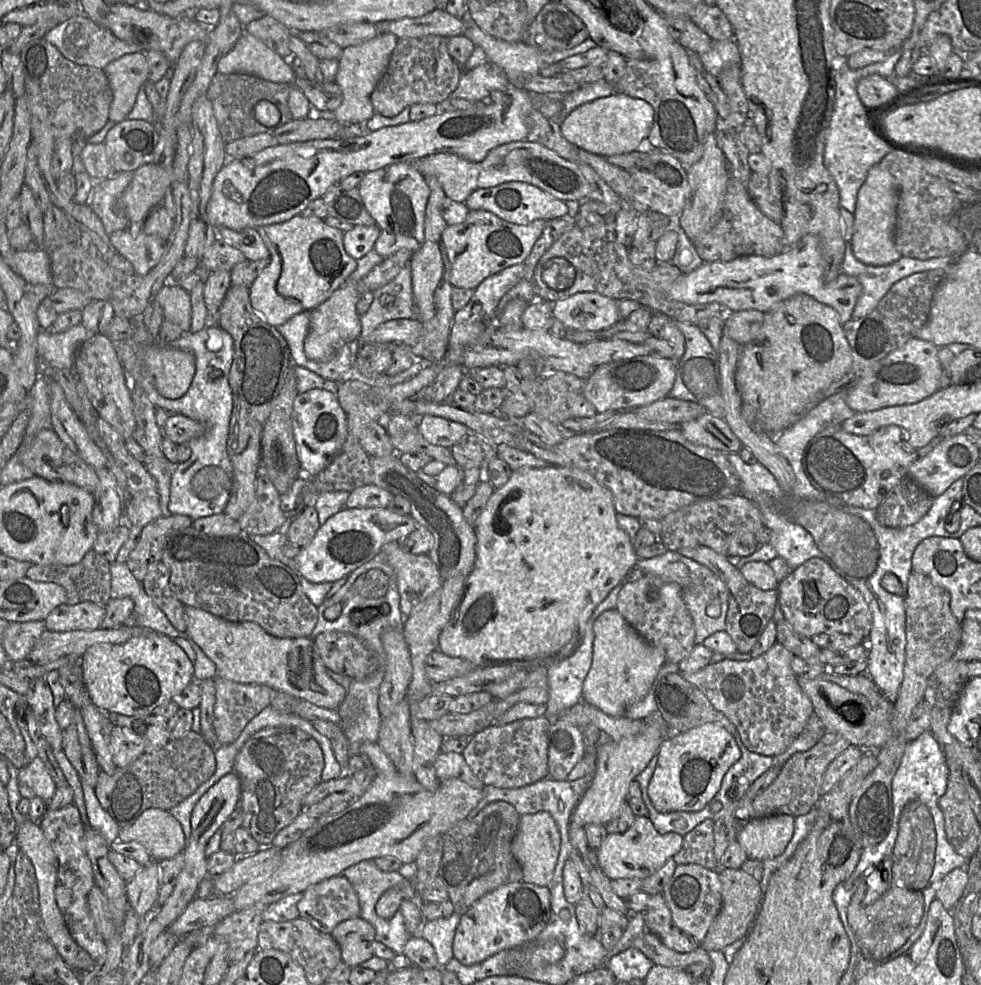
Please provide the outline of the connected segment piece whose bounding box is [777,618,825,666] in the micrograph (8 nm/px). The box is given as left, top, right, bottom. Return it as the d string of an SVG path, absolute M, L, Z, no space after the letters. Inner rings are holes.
M785 618L777 624L777 642L795 657L804 660L807 666L825 665L820 660L821 649L812 641L812 638L796 632Z

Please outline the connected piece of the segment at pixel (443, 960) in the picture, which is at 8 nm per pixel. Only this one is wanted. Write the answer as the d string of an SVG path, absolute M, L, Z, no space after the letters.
M456 911L448 918L424 921L420 936L434 948L438 966L444 967L453 957L452 945L460 916Z

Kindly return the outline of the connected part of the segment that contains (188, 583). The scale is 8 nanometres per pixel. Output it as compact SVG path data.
M189 526L172 533L163 548L161 561L148 571L141 584L181 633L187 633L188 627L185 606L231 622L255 622L277 638L311 637L318 620L318 608L303 592L298 574L271 558L243 532L212 536Z

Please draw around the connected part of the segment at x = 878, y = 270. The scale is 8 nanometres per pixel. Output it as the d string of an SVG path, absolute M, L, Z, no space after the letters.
M850 242L845 243L845 255L842 265L842 272L856 278L862 286L862 293L857 299L851 320L859 320L873 311L882 298L888 293L891 287L899 280L919 272L926 272L935 269L948 269L958 257L937 257L928 260L919 260L910 257L901 257L894 263L885 266L870 266L860 262L853 254Z

